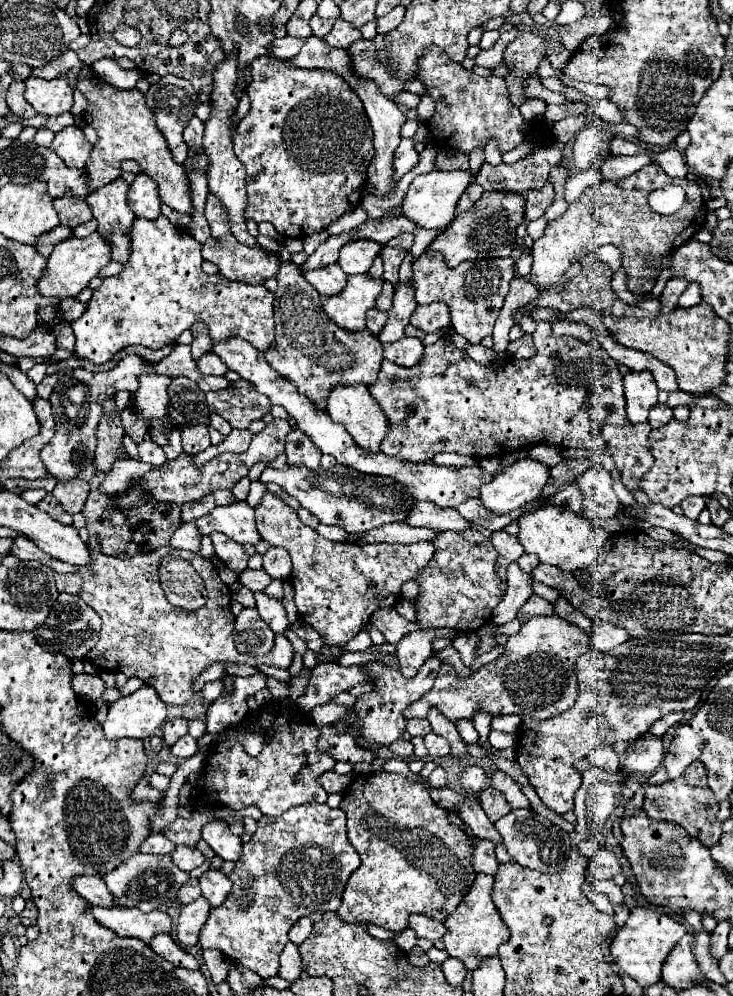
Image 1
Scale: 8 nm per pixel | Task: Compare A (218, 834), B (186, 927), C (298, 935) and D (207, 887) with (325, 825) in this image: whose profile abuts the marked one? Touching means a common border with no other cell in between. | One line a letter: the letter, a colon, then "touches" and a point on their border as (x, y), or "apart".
A: touches (241, 852)
B: touches (204, 924)
C: touches (294, 923)
D: touches (228, 892)

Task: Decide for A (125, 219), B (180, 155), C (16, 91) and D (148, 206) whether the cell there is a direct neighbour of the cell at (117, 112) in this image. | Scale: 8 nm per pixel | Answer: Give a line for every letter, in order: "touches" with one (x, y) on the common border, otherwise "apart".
A: touches (107, 183)
B: touches (161, 131)
C: apart
D: touches (156, 185)

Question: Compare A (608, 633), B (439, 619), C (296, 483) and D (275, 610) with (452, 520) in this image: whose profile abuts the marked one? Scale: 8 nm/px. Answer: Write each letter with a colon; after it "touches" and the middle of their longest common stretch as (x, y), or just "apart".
A: apart
B: touches (455, 531)
C: touches (410, 511)
D: apart

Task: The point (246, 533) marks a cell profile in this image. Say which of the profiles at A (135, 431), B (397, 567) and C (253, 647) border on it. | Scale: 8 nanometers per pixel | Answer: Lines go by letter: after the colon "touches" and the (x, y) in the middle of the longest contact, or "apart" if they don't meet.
A: apart
B: touches (256, 526)
C: apart

